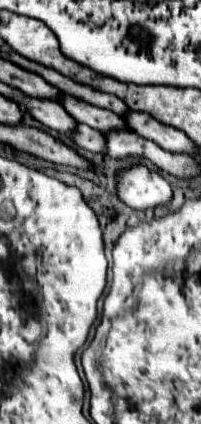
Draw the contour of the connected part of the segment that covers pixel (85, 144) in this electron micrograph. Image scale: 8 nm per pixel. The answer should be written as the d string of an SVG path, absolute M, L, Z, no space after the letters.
M79 124L79 130L75 134L67 134L69 140L73 140L79 148L85 148L89 152L105 152L105 138L99 130L93 130L85 124Z

